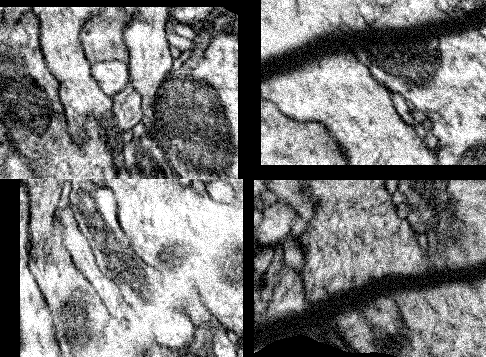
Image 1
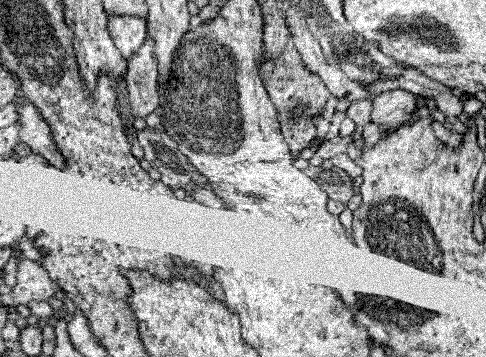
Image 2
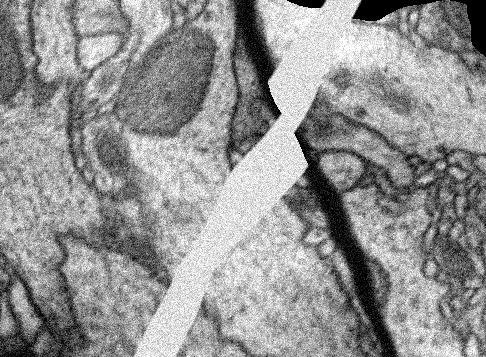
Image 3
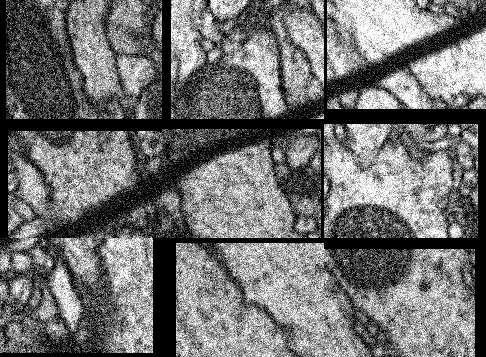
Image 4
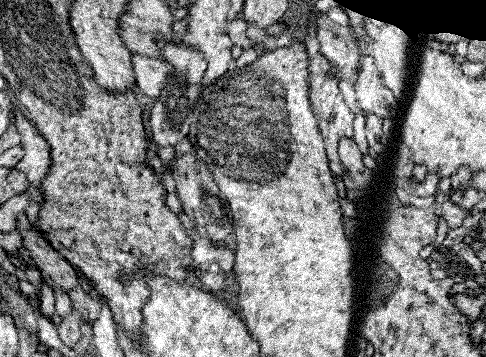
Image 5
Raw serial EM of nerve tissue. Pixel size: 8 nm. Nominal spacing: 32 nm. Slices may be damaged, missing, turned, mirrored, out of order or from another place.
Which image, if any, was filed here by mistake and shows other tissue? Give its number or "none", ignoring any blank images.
none

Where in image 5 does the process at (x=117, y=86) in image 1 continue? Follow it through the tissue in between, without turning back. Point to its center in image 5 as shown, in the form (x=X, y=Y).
(x=151, y=72)

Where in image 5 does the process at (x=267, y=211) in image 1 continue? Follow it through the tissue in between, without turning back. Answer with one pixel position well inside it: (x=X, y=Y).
(x=3, y=218)

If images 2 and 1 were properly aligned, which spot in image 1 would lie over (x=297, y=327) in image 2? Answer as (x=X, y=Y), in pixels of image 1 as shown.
(x=319, y=81)

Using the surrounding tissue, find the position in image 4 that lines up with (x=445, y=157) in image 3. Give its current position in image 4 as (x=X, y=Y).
(x=469, y=103)

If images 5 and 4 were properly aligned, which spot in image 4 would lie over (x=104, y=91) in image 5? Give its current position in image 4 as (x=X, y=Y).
(x=91, y=99)

